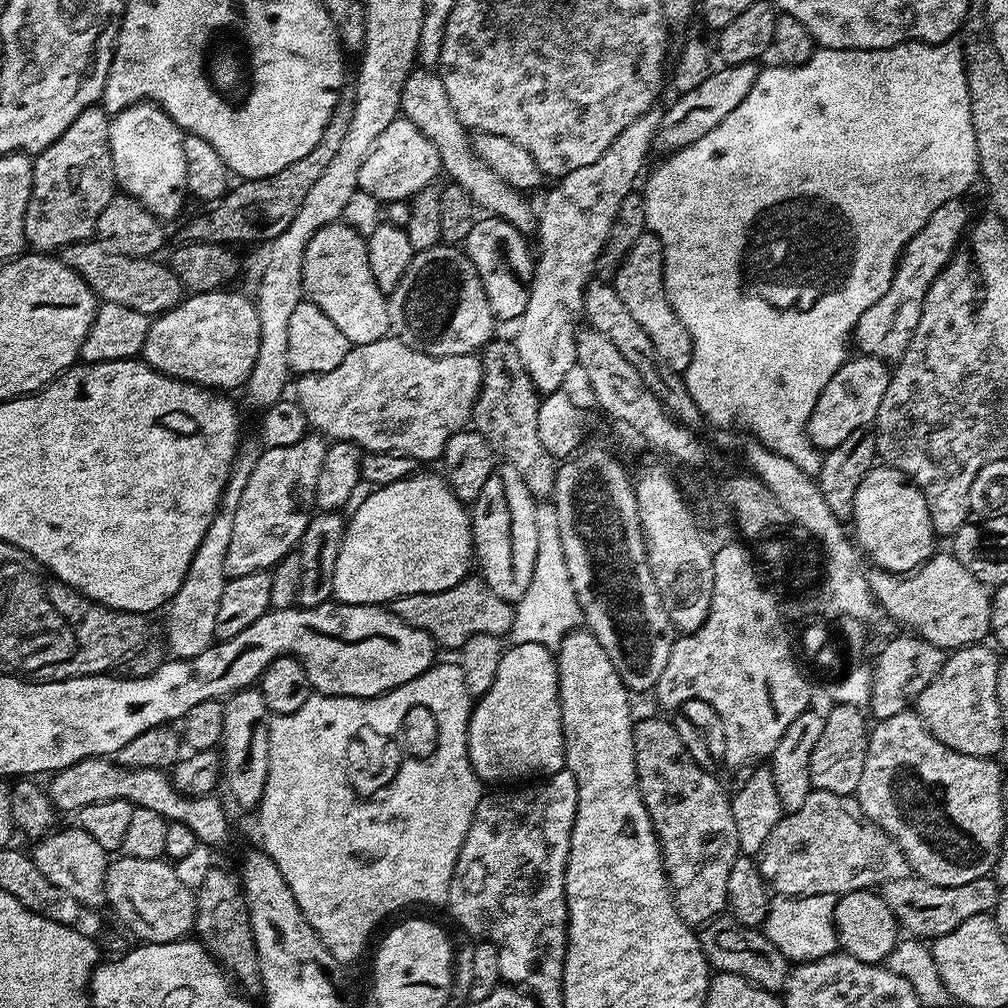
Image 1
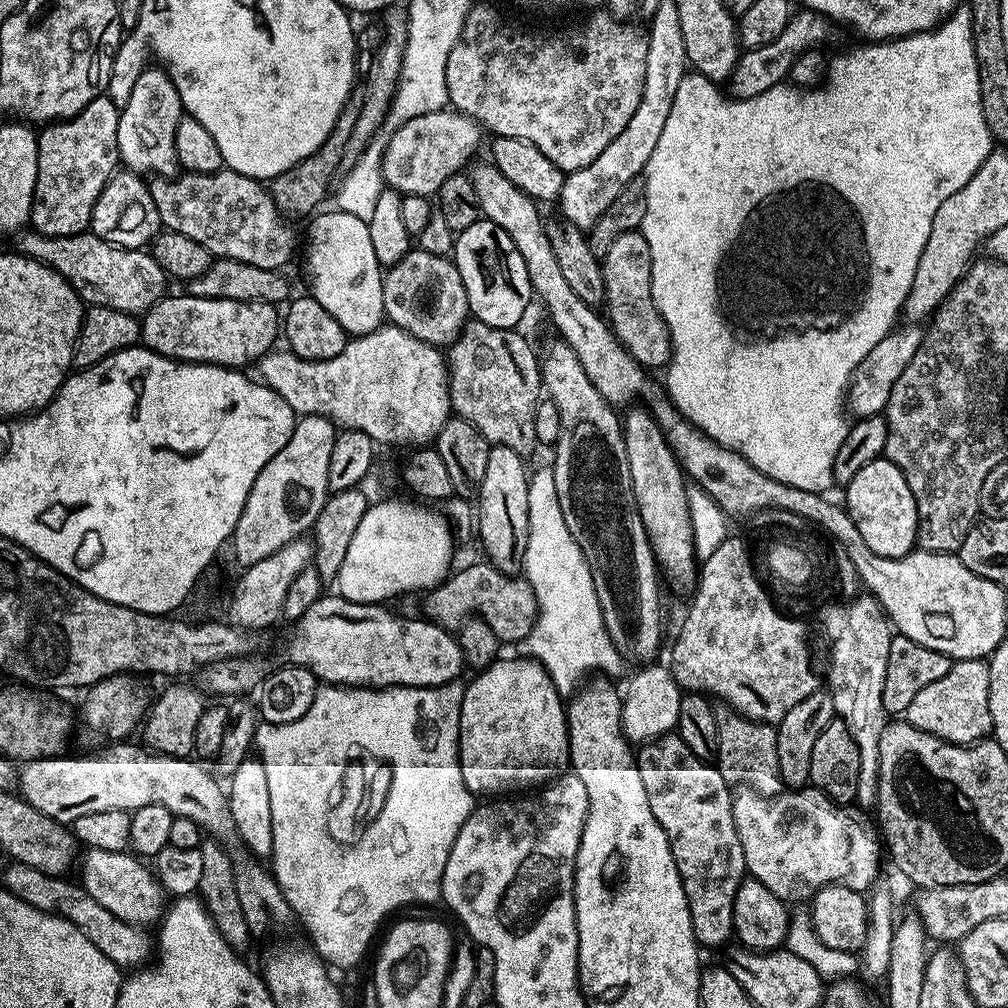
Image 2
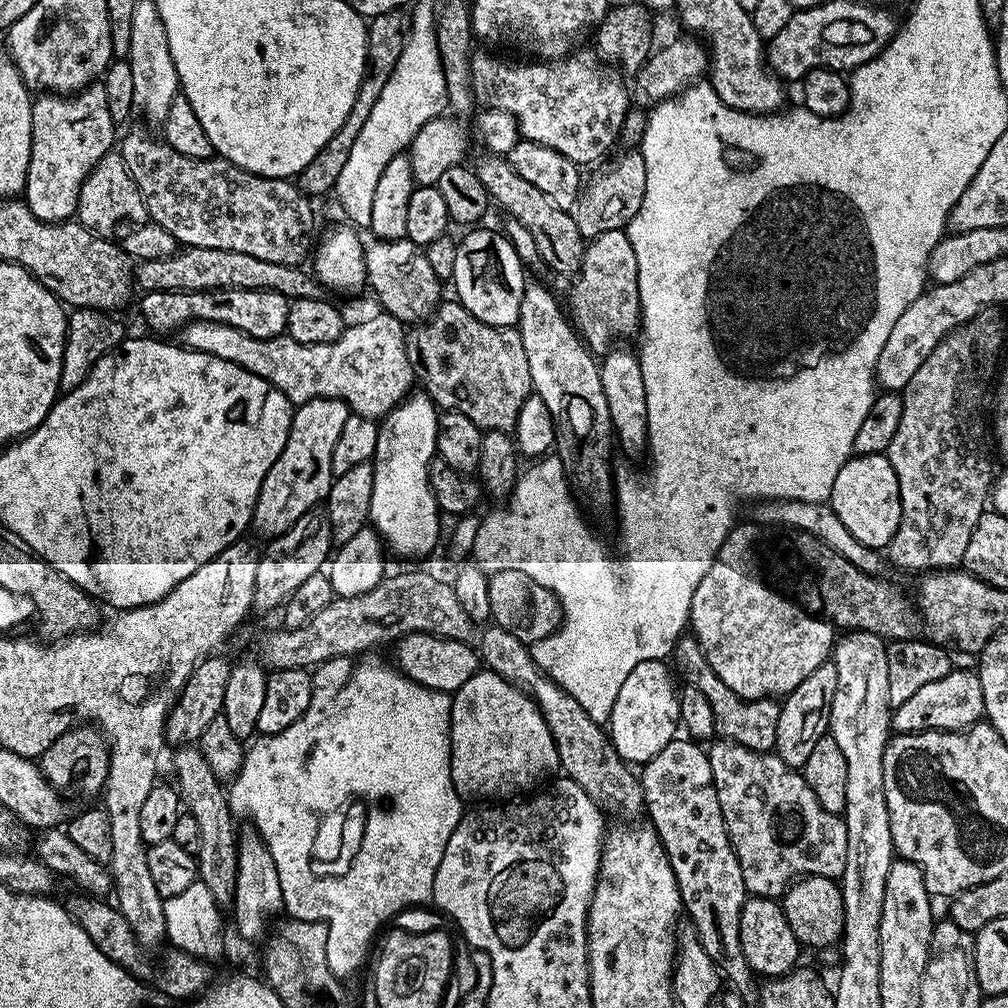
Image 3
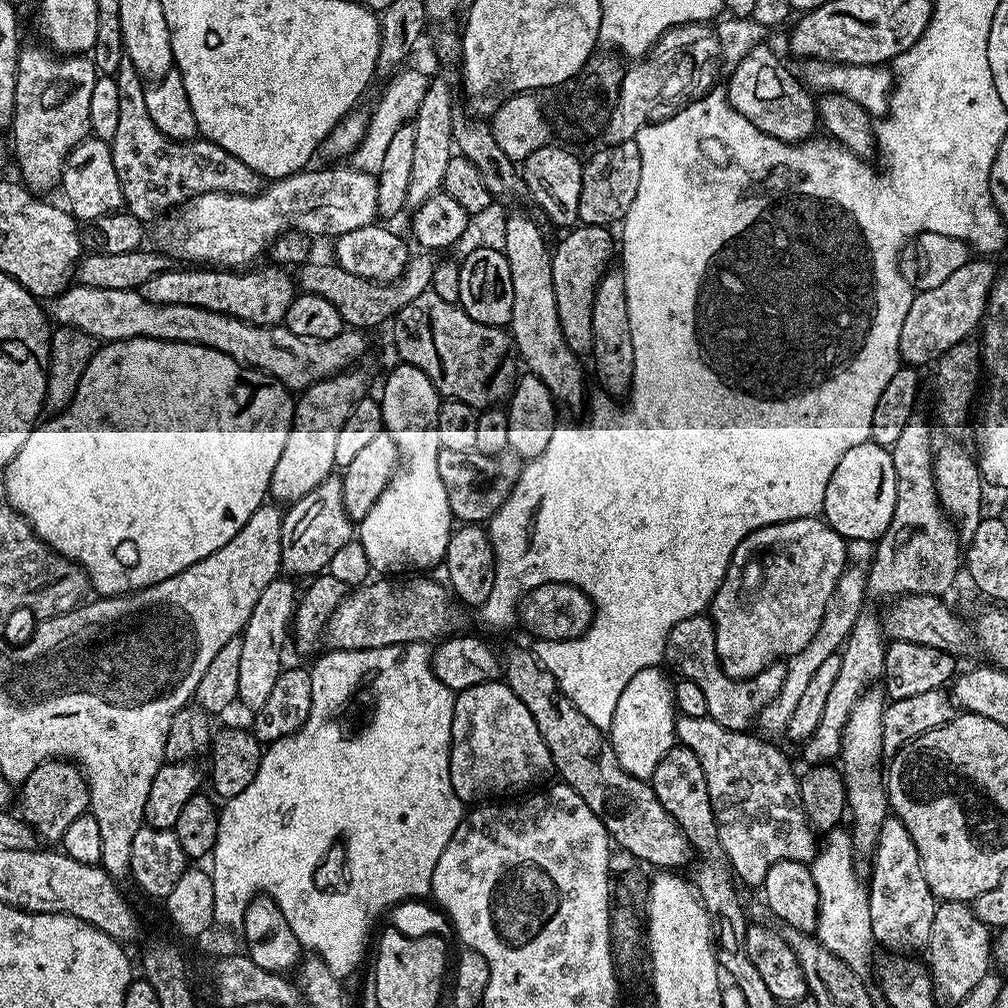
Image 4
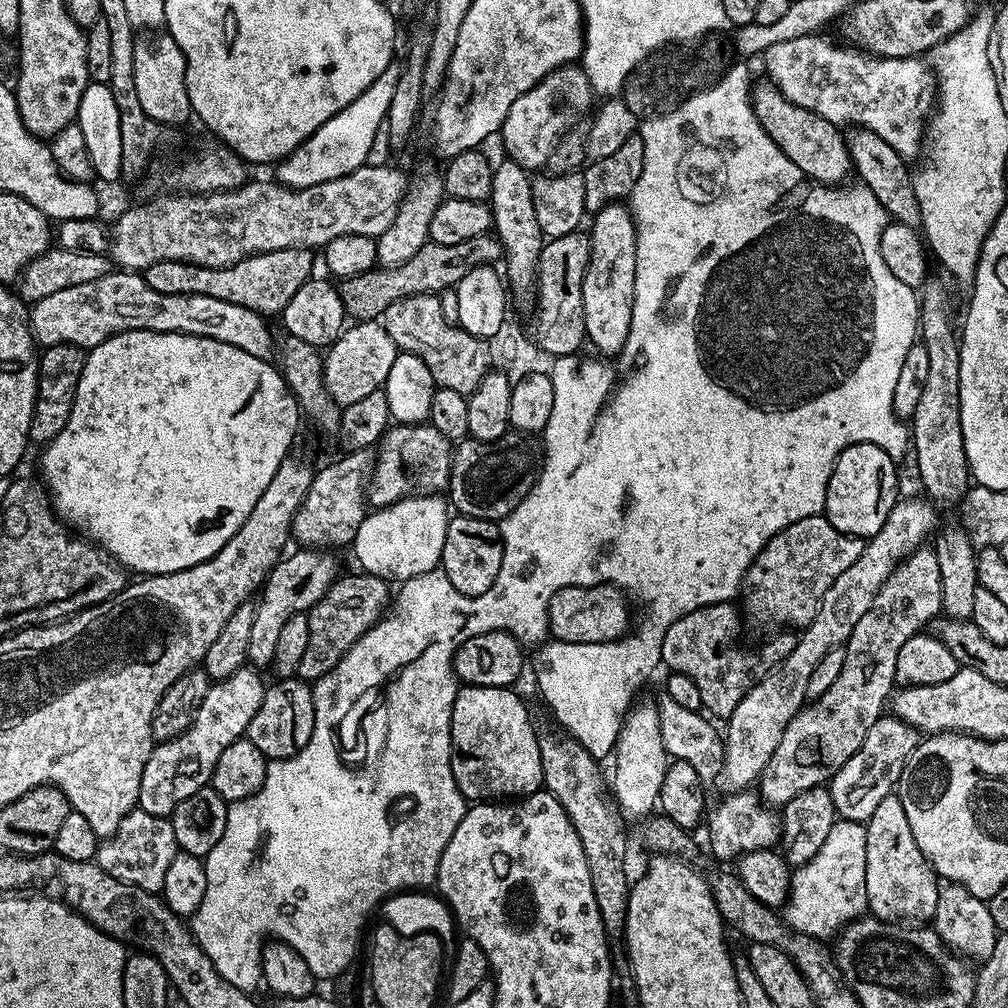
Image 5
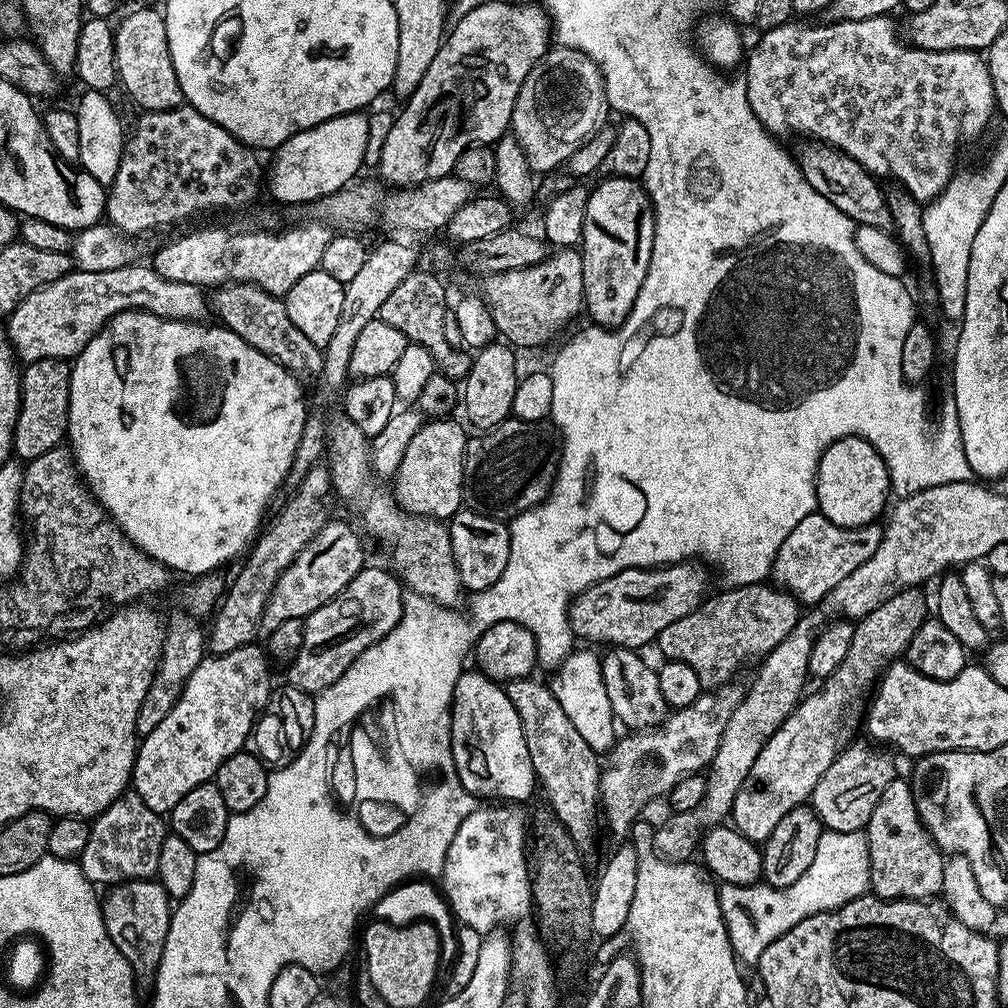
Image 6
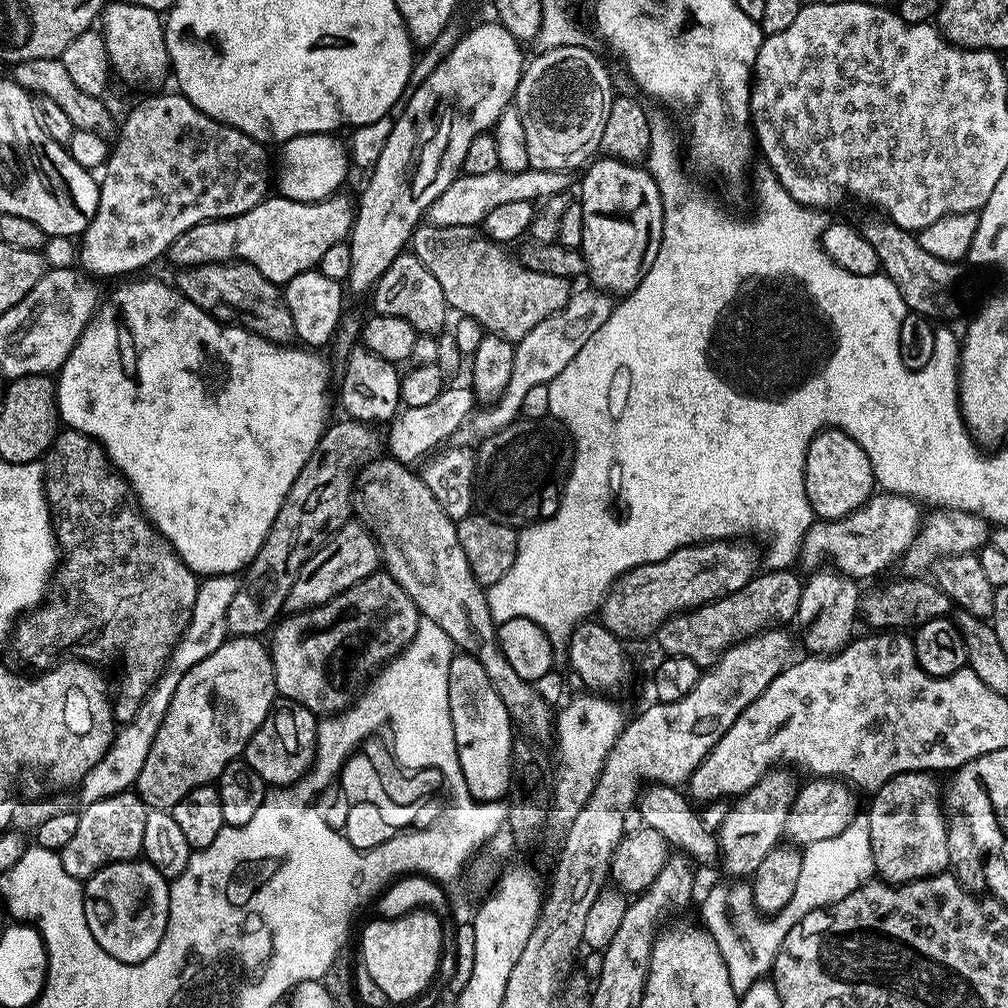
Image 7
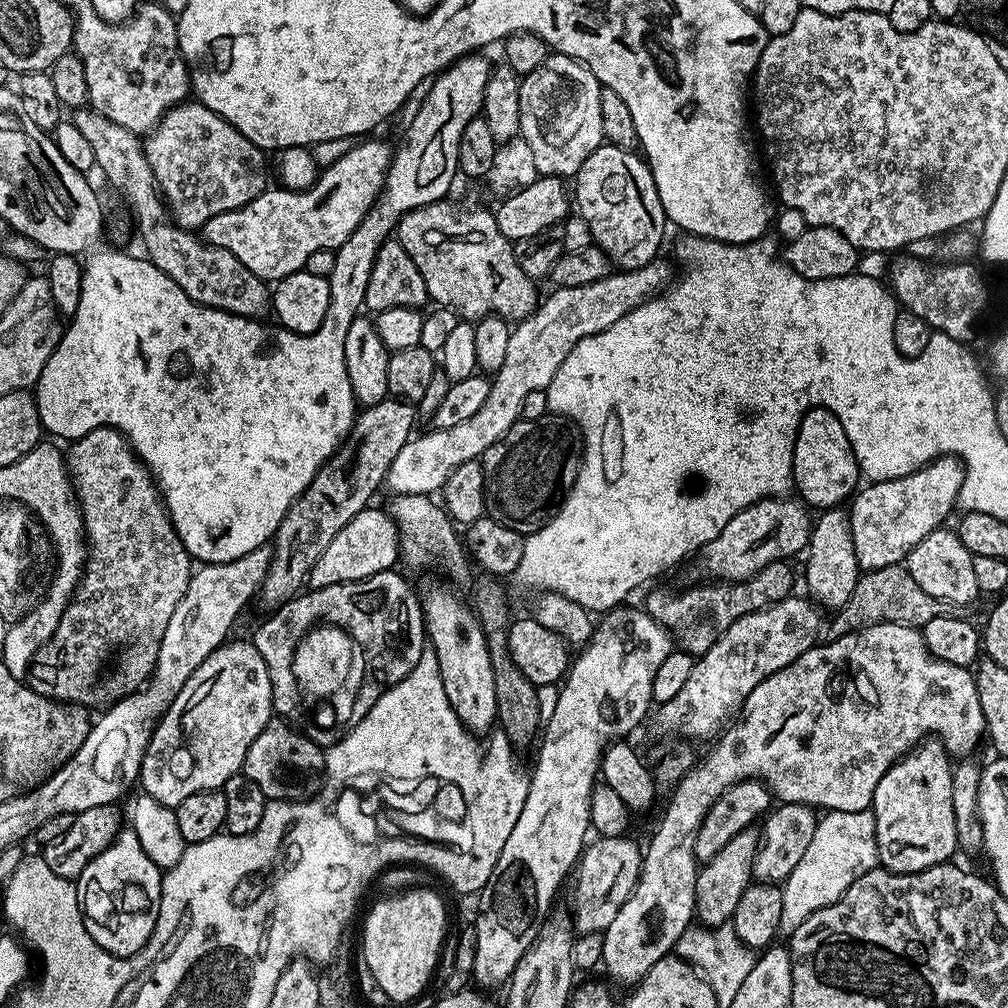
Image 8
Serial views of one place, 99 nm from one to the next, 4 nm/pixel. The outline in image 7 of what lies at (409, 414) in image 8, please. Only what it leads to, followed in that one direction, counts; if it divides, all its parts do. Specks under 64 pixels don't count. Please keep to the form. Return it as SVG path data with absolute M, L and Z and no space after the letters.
M343 419L325 428L314 454L310 454L298 478L294 478L294 486L290 486L278 510L278 518L274 518L274 526L270 526L270 534L266 534L258 554L243 573L238 594L234 594L230 610L226 610L228 631L232 636L263 637L281 619L286 594L290 594L290 586L294 586L305 562L328 537L349 523L354 512L354 474L379 453L376 451L382 448L382 436L371 424Z

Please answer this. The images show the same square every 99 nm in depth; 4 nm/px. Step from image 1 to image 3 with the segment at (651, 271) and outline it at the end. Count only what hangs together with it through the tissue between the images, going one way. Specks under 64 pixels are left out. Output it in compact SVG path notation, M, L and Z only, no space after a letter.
M623 228L606 230L606 234L598 234L587 241L584 250L584 262L572 284L572 297L567 307L570 309L571 319L578 329L579 335L593 353L605 351L619 336L637 335L640 328L640 299L638 298L638 262L634 254L634 246L630 246L630 238Z

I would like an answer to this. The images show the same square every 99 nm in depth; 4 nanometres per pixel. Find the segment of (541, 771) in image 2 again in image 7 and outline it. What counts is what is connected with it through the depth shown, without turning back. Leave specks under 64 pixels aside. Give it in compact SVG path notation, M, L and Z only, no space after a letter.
M453 655L448 671L448 701L450 702L450 718L454 722L454 742L458 746L458 762L462 766L462 774L466 778L466 786L474 800L503 801L508 787L513 787L511 750L514 741L512 726L514 719L509 709L498 698L498 690L486 678L486 670L482 662L478 662L475 655Z

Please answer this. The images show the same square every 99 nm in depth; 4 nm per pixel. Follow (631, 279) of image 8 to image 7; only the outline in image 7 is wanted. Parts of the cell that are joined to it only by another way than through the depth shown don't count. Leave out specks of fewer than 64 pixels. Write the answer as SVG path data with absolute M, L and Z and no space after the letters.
M597 288L589 289L573 291L566 306L562 306L562 310L550 314L550 318L538 322L538 326L534 326L530 334L515 341L516 353L512 363L510 382L506 382L506 390L502 390L495 404L473 411L463 429L462 436L479 442L488 436L498 434L498 430L510 426L521 415L520 407L526 398L526 390L534 386L551 384L554 378L558 378L558 374L562 374L562 370L566 370L566 366L570 366L574 354L578 354L578 350L586 346L586 338L590 338L594 330L600 329L602 322L606 322L606 318L610 318L614 307L613 297L609 293Z

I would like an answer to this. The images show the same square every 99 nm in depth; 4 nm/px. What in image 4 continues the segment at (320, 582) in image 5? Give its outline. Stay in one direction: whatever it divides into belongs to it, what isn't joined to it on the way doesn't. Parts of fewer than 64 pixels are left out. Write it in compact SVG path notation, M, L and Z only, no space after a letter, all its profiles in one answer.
M288 578L272 580L262 590L258 603L254 605L254 614L246 622L244 631L239 637L242 642L242 655L238 665L237 701L251 710L266 706L266 698L274 691L274 682L278 682L281 672L286 667L284 661L284 639L289 639L290 625L296 614L298 603L298 588Z

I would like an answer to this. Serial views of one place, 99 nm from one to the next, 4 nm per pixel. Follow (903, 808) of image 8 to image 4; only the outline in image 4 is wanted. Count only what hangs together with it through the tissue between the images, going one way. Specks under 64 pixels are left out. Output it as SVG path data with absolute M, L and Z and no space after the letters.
M894 814L889 815L882 822L882 830L878 830L878 842L870 863L872 881L867 881L866 895L873 941L884 947L881 949L896 954L912 954L915 948L923 949L930 938L930 925L934 923L938 901L930 886L926 886L926 874L922 874L922 862L918 858L914 840Z

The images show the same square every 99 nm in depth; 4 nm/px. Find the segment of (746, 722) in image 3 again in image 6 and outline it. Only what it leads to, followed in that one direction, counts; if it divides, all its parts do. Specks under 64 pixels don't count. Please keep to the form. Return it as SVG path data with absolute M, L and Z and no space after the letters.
M761 582L742 586L741 588L724 588L717 596L709 595L703 604L698 605L686 618L670 622L666 630L658 637L661 657L664 660L686 662L698 674L701 689L715 690L723 684L733 683L735 672L743 670L747 664L755 665L757 661L773 652L779 644L786 642L790 630L800 621L802 605L792 597L792 593L772 582Z

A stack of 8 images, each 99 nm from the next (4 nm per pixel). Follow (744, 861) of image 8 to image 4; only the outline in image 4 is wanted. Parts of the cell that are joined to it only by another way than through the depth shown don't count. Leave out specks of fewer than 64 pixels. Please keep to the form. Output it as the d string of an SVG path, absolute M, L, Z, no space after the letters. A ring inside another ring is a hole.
M913 422L902 430L890 451L896 479L894 518L884 535L875 541L876 561L866 572L867 591L887 598L918 594L943 597L944 592L951 590L956 575L961 575L962 541L936 497L932 473L934 439L926 425ZM862 614L856 619L856 625L844 642L844 647L839 653L840 669L838 678L834 678L834 687L826 697L826 710L822 710L822 720L809 740L803 741L804 756L809 765L815 766L821 762L832 762L840 755L840 744L844 740L844 727L859 702L860 697L873 687L872 684L884 675L884 649L886 637L882 631L882 620L879 615L868 616Z

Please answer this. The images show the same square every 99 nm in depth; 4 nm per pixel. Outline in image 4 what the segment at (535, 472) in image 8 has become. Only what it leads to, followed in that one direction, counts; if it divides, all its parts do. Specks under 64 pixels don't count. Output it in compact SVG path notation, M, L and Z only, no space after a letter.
M441 448L438 454L438 471L446 486L447 501L457 521L477 526L488 522L497 510L510 498L520 477L522 464L515 455L487 456L481 452L463 452Z

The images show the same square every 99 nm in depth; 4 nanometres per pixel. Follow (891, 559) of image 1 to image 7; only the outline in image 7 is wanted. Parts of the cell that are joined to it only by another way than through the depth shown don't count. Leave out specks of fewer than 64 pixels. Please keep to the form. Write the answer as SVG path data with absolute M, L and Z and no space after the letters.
M825 428L824 431L816 433L808 447L804 467L804 485L806 498L810 502L813 513L821 521L826 521L840 520L844 516L849 516L851 512L858 511L874 494L877 482L876 475L870 466L870 458L866 458L866 450L858 446L858 442L854 442L854 438L850 438L850 434L846 434L841 428Z

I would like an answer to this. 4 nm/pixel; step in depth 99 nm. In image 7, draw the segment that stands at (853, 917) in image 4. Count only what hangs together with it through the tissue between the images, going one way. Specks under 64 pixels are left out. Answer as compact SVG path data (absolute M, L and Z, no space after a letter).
M857 814L850 826L846 826L846 830L840 834L834 834L834 838L825 838L823 842L814 842L803 849L798 886L794 886L790 902L786 902L786 906L775 914L762 918L761 913L757 912L751 883L732 882L728 889L710 889L704 900L702 924L714 938L726 962L730 986L734 986L737 994L743 994L754 986L754 982L765 979L772 971L772 963L786 934L790 934L790 930L794 930L794 926L798 926L806 914L826 908L846 898L846 894L854 894L854 890L873 879L875 871L870 846L870 822L867 815Z

